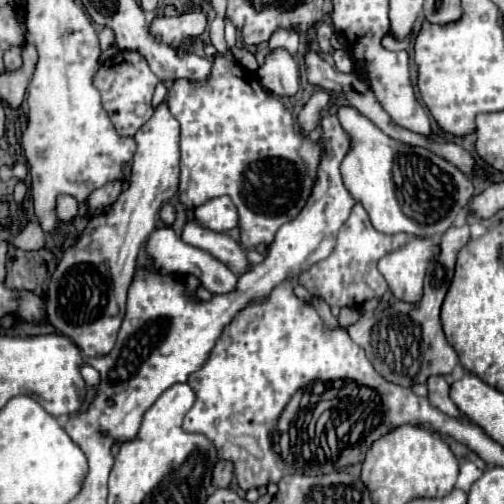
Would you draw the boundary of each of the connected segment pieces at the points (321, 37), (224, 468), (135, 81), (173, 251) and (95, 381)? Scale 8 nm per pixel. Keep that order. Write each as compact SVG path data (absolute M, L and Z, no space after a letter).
M321 21L317 25L317 41L319 41L319 47L323 49L323 53L327 53L331 49L331 45L329 45L331 35L333 35L333 25L329 21Z
M217 461L215 469L213 469L213 487L229 487L233 479L233 465L229 461Z
M121 51L111 61L107 61L105 65L99 67L93 83L101 91L101 97L105 103L103 107L109 113L109 117L115 125L115 131L121 137L133 137L139 131L139 127L153 115L151 99L153 99L155 87L159 83L159 77L149 69L145 57L141 57L139 53Z
M157 227L147 243L145 243L145 253L147 253L147 259L153 263L153 269L155 271L161 271L163 275L187 275L187 273L193 273L195 277L199 277L199 281L203 283L203 287L215 295L227 295L229 291L233 291L233 287L237 287L237 275L233 275L219 259L215 259L211 253L203 251L203 249L197 249L197 247L191 247L187 243L183 243L175 231L171 227Z
M83 363L81 365L81 375L83 375L83 379L85 379L87 385L91 385L91 387L97 387L99 385L99 373L89 363Z

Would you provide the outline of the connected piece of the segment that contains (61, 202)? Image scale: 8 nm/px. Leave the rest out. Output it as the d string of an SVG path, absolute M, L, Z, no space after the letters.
M59 197L57 199L57 215L63 223L73 223L77 217L77 201L73 197Z

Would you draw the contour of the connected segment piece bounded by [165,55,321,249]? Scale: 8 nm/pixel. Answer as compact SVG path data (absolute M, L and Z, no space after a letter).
M217 55L209 79L201 83L177 79L169 89L165 103L171 115L181 123L179 201L185 207L195 209L213 199L213 193L229 195L239 213L241 245L245 249L253 249L261 243L271 245L279 227L299 215L299 181L303 181L303 169L317 169L321 143L303 135L297 119L281 97L265 91L259 79L229 55Z

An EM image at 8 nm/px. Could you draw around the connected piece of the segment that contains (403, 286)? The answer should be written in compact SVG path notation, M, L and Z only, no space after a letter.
M411 237L401 249L379 261L379 271L395 299L407 303L417 303L417 299L421 299L423 277L433 257L433 249L437 249L435 239Z

